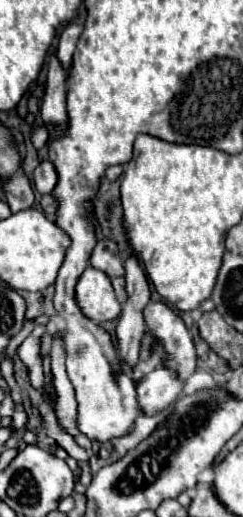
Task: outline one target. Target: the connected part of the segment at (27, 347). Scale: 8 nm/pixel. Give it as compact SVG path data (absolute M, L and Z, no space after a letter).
M37 324L35 330L23 340L23 344L17 350L17 356L27 366L31 386L39 392L43 388L43 366L41 366L41 358L39 358L39 344L41 344L43 334L45 334L45 326Z

